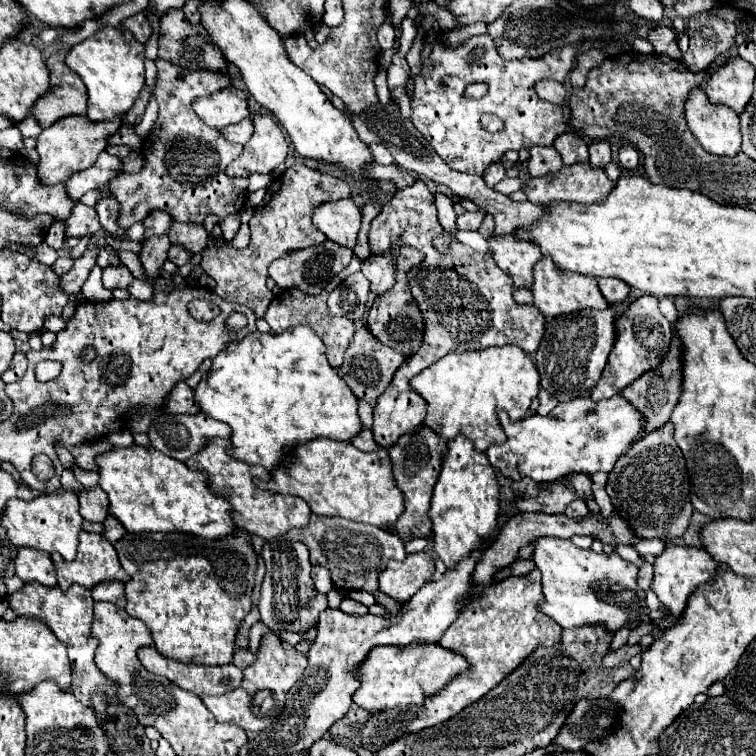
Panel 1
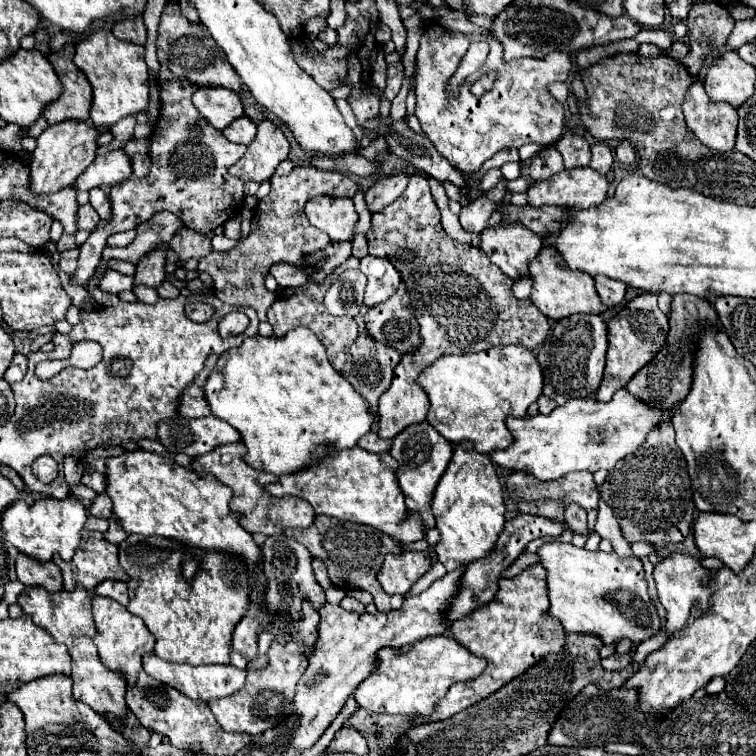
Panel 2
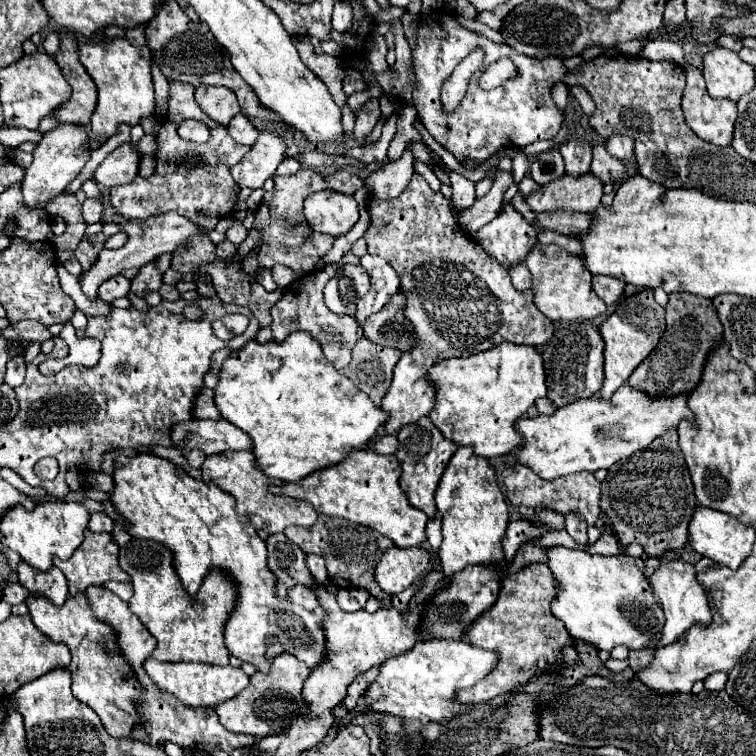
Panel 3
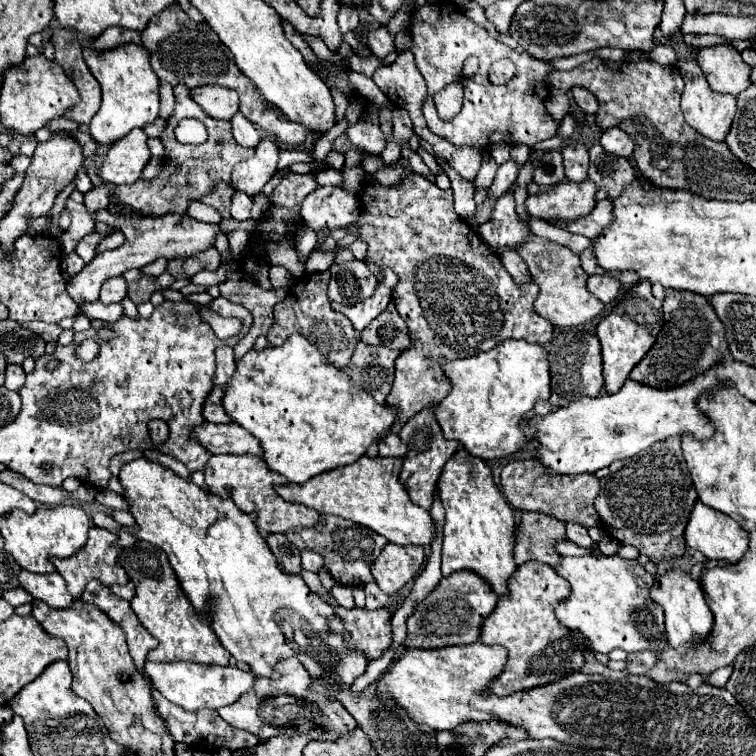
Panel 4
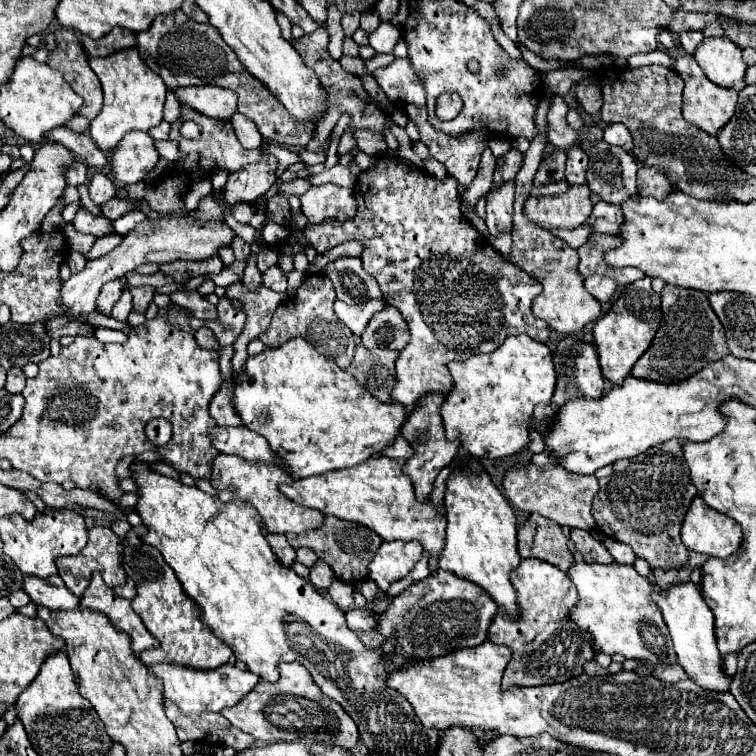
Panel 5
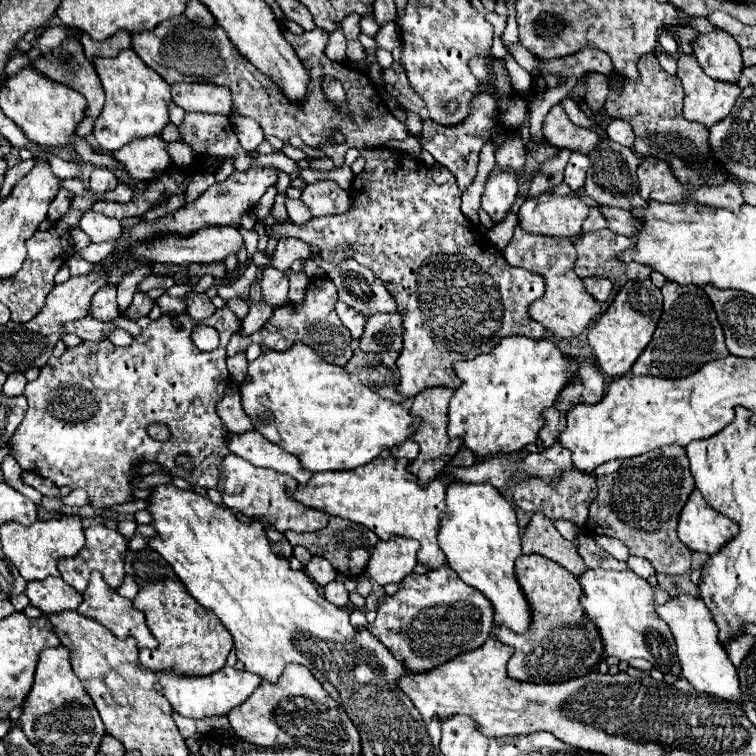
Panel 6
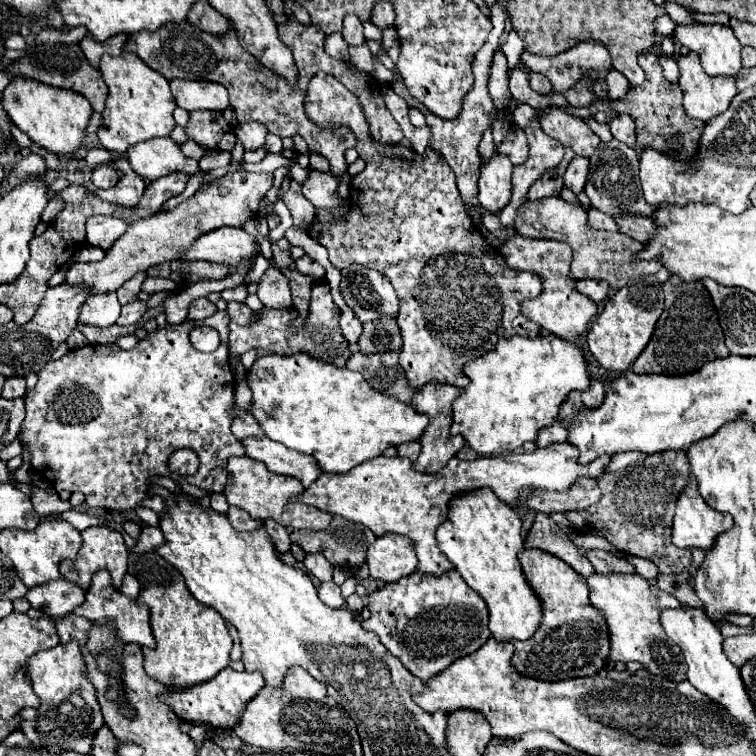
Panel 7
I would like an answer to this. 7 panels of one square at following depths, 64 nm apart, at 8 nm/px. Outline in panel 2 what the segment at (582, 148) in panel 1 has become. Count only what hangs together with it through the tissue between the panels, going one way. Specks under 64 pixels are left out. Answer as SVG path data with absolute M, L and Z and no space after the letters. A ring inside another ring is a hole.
M564 134L556 142L558 152L564 156L564 166L566 170L574 168L586 168L590 164L590 144L586 138L576 136L576 134Z

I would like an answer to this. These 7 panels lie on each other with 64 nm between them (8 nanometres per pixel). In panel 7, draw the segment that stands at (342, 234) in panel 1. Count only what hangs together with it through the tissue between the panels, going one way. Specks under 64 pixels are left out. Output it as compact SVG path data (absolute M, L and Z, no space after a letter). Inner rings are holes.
M308 168L308 178L302 182L302 194L316 208L334 208L344 200L336 194L338 180L330 172L322 172L316 168Z

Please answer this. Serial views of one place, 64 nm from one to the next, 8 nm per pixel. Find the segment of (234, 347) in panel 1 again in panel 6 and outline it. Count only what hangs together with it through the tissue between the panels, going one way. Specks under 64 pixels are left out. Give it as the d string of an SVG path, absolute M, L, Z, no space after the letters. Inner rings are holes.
M296 344L286 352L262 352L254 362L248 364L248 376L240 386L240 396L244 410L254 422L254 428L270 442L298 456L304 468L312 472L352 470L362 466L378 458L382 450L406 442L420 424L420 418L414 418L410 410L402 408L402 404L384 400L368 386L360 384L358 376L340 366L324 362L312 348L304 344Z

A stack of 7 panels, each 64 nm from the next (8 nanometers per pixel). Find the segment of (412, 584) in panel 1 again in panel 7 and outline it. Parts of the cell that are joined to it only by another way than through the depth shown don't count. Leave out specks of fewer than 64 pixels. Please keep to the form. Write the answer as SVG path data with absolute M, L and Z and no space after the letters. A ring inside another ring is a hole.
M392 532L378 536L374 544L370 544L366 564L370 568L370 576L382 582L396 582L398 578L408 576L418 568L410 540L404 540Z

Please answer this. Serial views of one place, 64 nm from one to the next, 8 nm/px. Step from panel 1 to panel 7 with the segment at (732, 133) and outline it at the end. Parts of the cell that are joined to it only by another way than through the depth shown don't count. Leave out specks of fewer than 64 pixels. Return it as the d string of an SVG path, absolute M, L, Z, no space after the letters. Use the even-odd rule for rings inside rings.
M688 52L678 58L680 88L684 92L684 110L690 118L710 120L728 108L738 94L732 76L708 76L700 66L700 56Z

